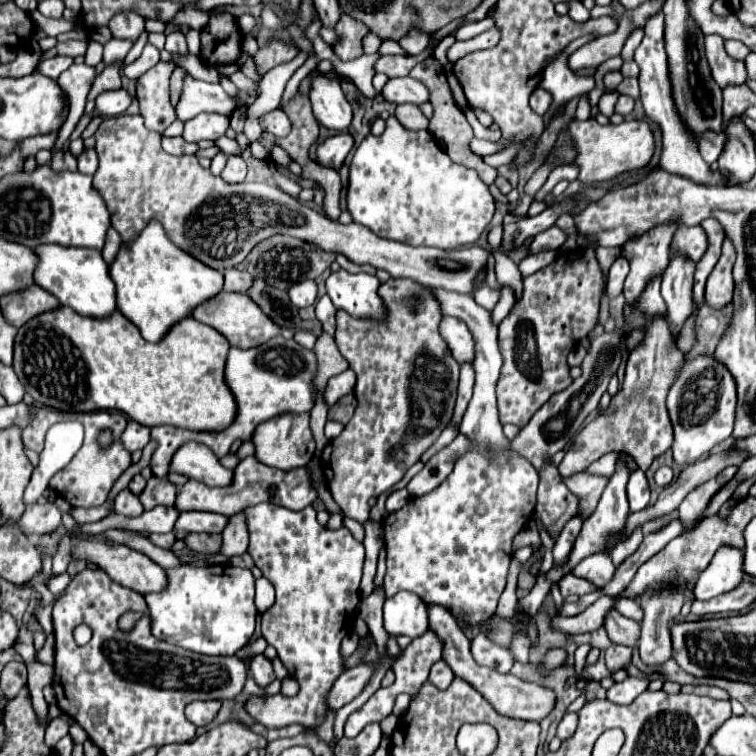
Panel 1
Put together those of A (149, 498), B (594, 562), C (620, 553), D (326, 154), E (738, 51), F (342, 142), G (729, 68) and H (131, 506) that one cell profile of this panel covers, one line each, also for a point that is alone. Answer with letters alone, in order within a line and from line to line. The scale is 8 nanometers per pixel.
A
B
C
D F
E
G
H

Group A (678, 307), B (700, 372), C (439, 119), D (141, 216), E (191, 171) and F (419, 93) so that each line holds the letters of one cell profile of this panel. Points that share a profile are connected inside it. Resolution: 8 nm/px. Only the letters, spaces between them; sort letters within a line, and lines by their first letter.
A
B
C
D E
F

